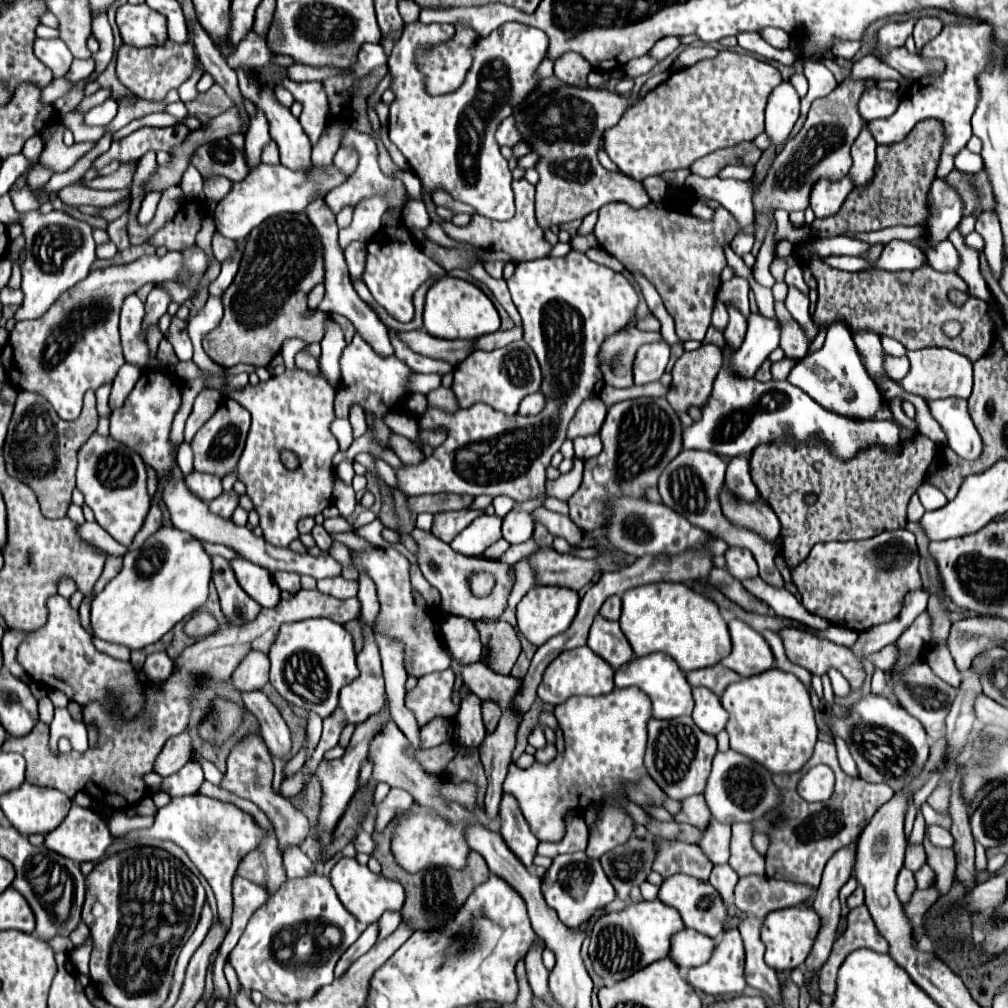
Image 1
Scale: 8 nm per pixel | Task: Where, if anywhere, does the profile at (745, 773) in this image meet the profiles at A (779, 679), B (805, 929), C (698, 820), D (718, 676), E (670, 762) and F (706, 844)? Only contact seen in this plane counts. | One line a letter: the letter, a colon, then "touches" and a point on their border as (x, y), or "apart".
A: touches (751, 758)
B: apart
C: touches (707, 805)
D: apart
E: touches (709, 772)
F: touches (721, 822)

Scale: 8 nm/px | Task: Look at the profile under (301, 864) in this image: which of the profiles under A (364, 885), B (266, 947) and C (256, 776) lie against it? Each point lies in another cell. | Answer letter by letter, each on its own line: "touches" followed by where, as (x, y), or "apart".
A: apart
B: touches (302, 877)
C: touches (290, 846)

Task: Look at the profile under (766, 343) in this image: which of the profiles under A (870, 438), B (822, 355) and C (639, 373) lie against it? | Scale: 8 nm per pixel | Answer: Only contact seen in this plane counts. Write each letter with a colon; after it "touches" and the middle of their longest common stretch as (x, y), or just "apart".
A: touches (736, 374)
B: apart
C: apart

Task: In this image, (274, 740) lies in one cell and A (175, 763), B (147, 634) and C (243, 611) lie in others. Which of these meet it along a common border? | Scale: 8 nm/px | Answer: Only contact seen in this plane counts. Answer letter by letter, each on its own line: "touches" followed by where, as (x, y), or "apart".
A: apart
B: apart
C: apart

